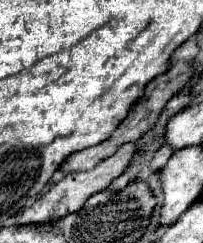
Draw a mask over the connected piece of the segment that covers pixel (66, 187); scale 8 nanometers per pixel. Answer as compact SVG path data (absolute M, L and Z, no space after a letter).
M125 143L117 149L115 155L111 155L109 159L101 161L97 167L93 167L91 171L83 171L83 173L71 173L71 175L65 175L61 181L57 181L55 185L51 185L51 189L47 193L43 193L31 207L25 207L19 215L17 215L17 223L19 225L45 225L45 223L55 223L57 219L65 217L67 213L73 213L73 211L79 211L83 207L83 203L95 195L97 191L103 191L113 179L117 179L125 167L129 165L131 161L131 155L135 153L135 145L133 143Z

